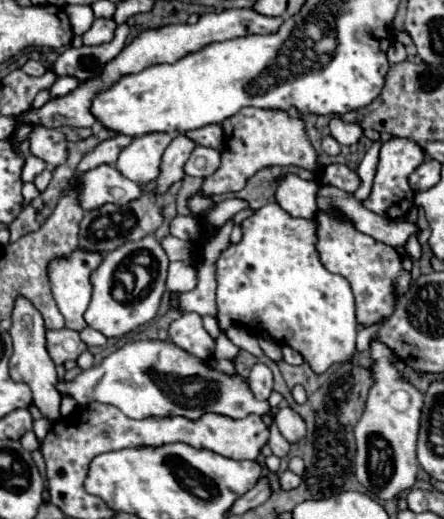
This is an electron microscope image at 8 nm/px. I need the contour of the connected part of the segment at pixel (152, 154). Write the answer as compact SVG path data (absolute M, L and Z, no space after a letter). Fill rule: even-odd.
M161 131L135 137L133 143L119 153L115 169L137 185L151 185L159 175L161 157L169 143L171 135Z

